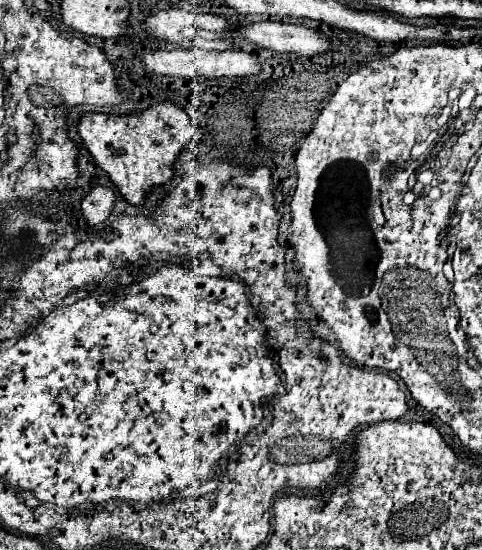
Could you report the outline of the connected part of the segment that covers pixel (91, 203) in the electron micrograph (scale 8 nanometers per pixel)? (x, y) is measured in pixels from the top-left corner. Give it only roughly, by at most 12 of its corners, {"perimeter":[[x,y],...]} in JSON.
{"perimeter":[[96,188],[80,206],[90,226],[100,226],[114,212],[114,190]]}

